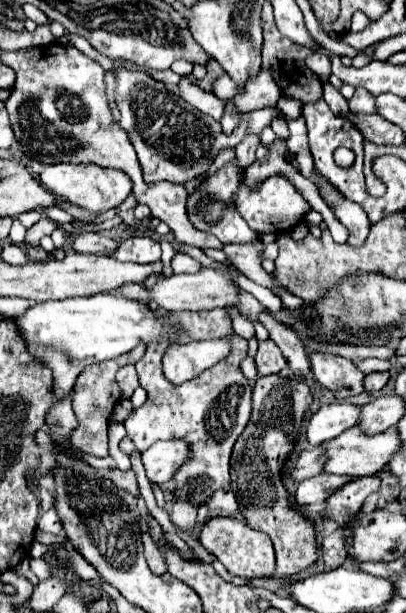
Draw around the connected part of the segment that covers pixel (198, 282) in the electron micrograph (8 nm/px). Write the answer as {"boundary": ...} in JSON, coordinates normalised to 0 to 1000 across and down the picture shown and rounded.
{"boundary":[[[495,437],[495,444],[485,447],[426,447],[416,454],[392,454],[377,470],[357,470],[352,463],[308,463],[308,470],[288,470],[288,476],[273,476],[273,480],[293,480],[318,489],[347,489],[352,496],[382,493],[392,502],[406,502],[406,506],[505,506],[505,502],[549,502],[559,496],[589,493],[579,476],[579,460],[564,450],[544,450],[520,437]]]}

